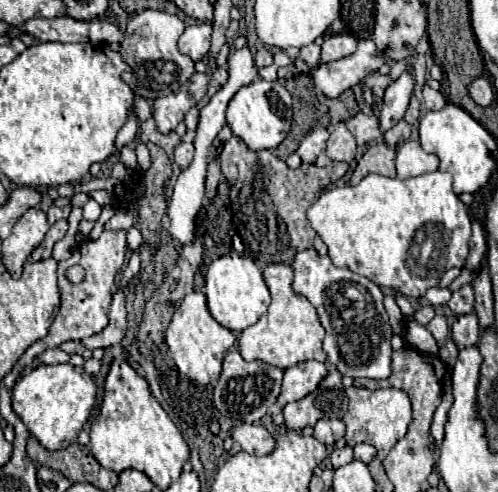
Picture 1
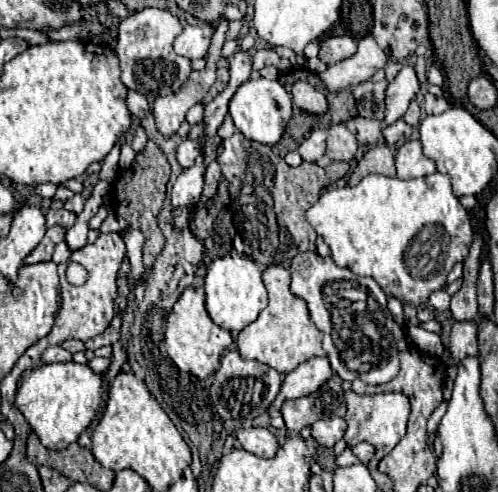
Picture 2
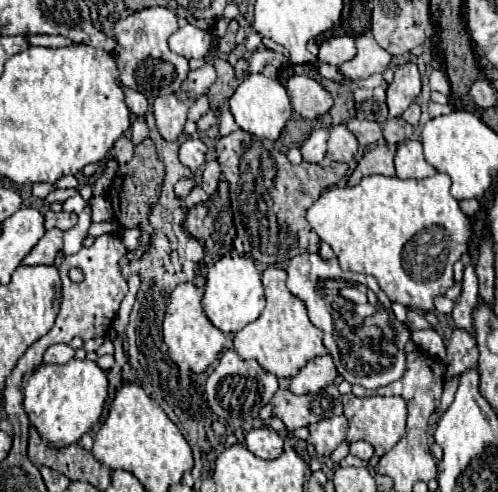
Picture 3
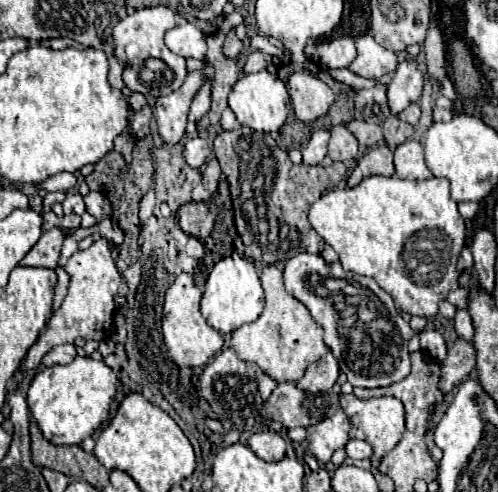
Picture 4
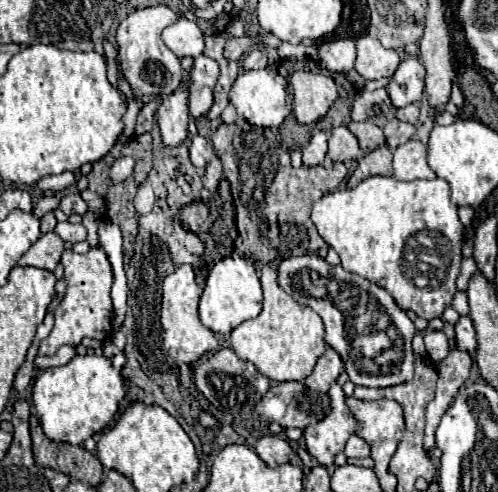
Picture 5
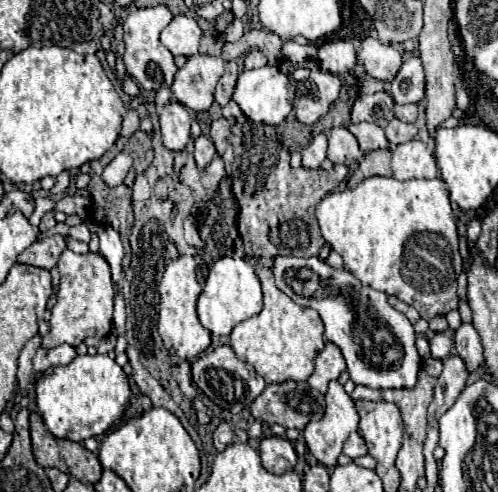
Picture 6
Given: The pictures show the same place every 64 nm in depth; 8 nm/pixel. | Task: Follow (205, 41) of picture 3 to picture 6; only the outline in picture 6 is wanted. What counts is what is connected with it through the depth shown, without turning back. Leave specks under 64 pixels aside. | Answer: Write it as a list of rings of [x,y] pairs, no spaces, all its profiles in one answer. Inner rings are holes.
[[[174,16],[174,20],[162,30],[160,42],[174,54],[184,54],[184,56],[194,56],[200,50],[200,38],[202,30],[196,24],[194,18],[188,16]]]

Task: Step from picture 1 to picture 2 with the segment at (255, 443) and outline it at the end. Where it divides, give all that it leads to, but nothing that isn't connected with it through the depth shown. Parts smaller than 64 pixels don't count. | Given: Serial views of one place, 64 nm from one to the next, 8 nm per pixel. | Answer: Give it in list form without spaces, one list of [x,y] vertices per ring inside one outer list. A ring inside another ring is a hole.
[[[256,426],[240,428],[236,432],[236,438],[246,452],[252,452],[262,458],[272,458],[278,448],[278,440],[268,428],[256,428]]]

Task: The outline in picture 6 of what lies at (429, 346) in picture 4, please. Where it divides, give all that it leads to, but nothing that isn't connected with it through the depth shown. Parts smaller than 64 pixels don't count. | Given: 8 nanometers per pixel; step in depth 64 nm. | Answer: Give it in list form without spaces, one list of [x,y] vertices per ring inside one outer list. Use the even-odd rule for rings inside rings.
[[[436,332],[436,334],[430,334],[428,336],[428,342],[430,342],[430,352],[432,352],[432,358],[446,358],[450,352],[452,352],[452,340],[444,334],[444,332]]]

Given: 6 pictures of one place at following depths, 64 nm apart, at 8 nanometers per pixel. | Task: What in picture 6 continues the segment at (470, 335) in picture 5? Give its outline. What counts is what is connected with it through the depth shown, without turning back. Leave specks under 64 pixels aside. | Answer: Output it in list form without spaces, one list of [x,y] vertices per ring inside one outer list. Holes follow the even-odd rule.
[[[462,322],[462,326],[456,330],[454,344],[456,344],[456,352],[466,360],[470,372],[482,364],[482,344],[472,324]]]

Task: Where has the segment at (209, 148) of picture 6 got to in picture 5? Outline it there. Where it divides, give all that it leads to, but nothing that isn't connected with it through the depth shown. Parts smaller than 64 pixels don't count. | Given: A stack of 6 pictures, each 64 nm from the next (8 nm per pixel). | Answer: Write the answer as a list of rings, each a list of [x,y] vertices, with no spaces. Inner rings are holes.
[[[194,136],[188,150],[190,150],[190,162],[196,168],[204,168],[210,162],[210,158],[214,156],[212,142],[206,140],[206,138],[202,138],[202,136]]]

